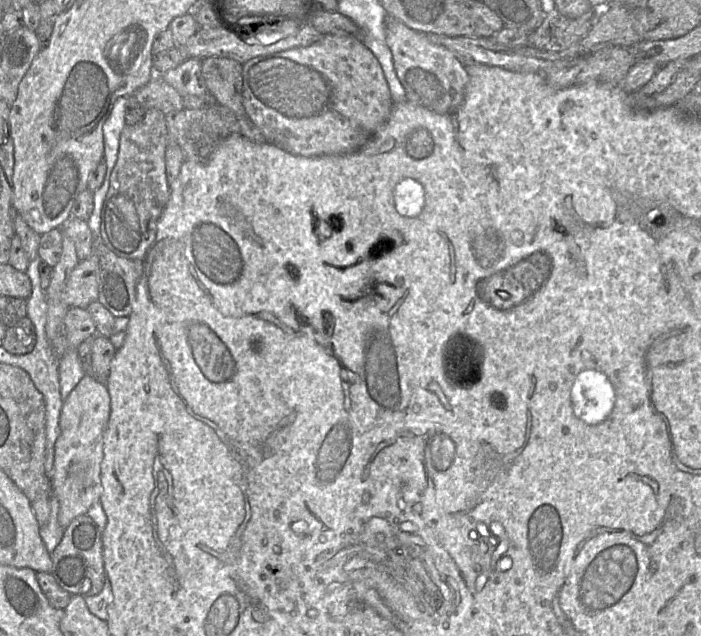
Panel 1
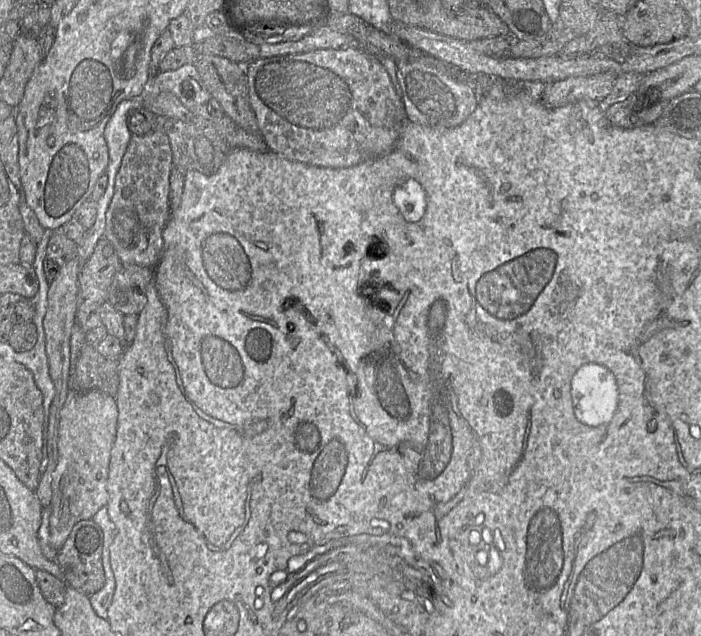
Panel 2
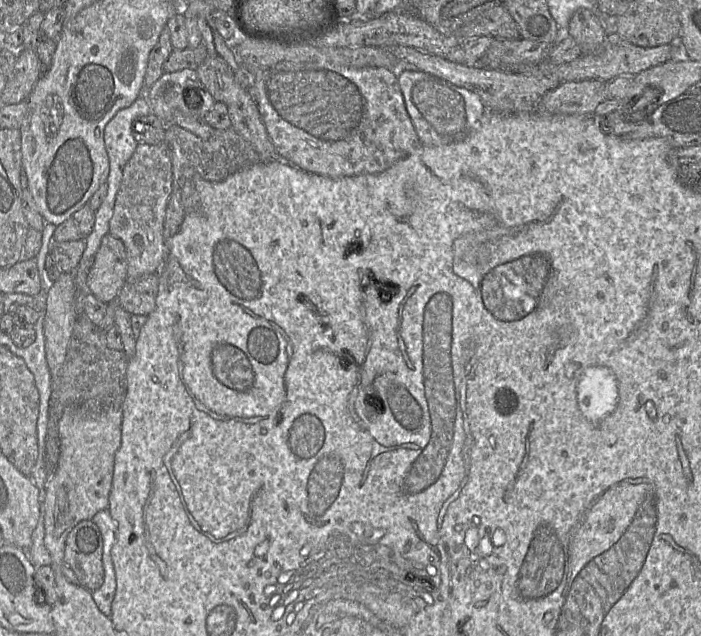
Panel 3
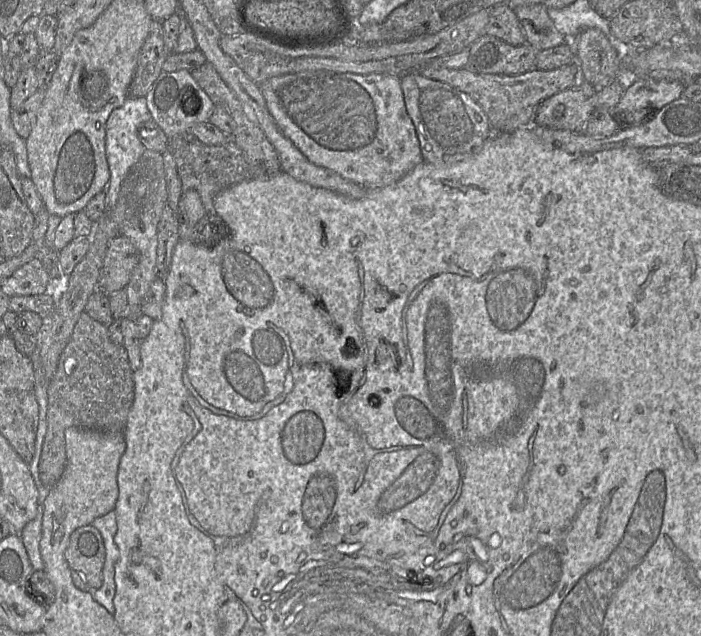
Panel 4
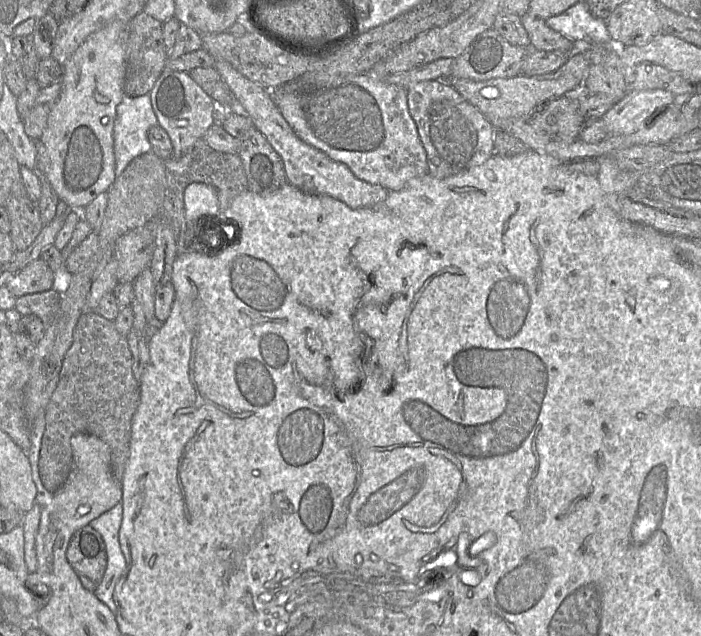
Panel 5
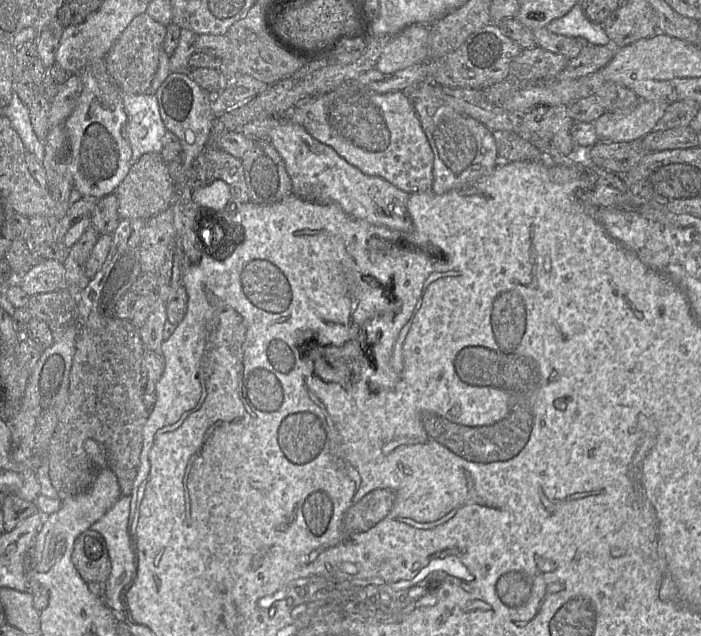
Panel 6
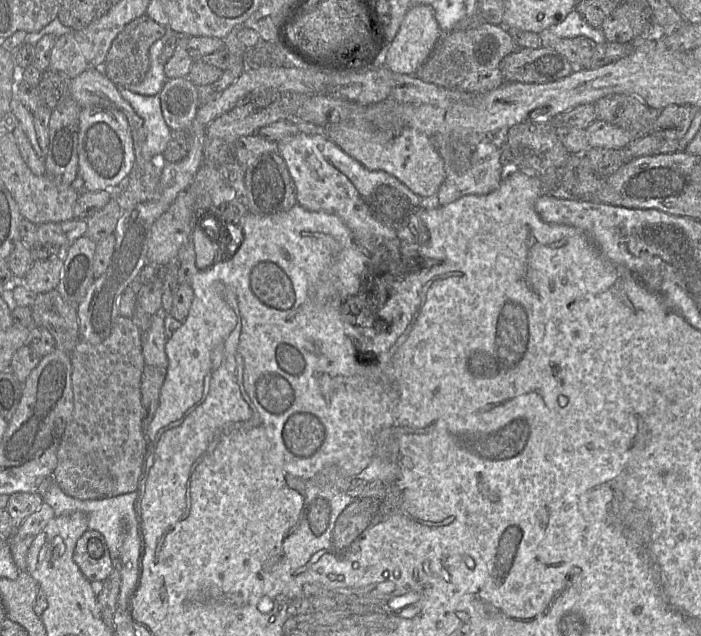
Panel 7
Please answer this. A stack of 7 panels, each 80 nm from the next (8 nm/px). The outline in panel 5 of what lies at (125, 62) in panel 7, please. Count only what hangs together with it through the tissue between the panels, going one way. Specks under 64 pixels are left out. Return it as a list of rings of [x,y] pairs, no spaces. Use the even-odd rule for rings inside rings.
[[[137,14],[128,23],[128,41],[126,51],[126,73],[124,93],[126,96],[138,97],[149,94],[157,79],[166,68],[167,51],[163,41],[163,23],[146,14]]]

